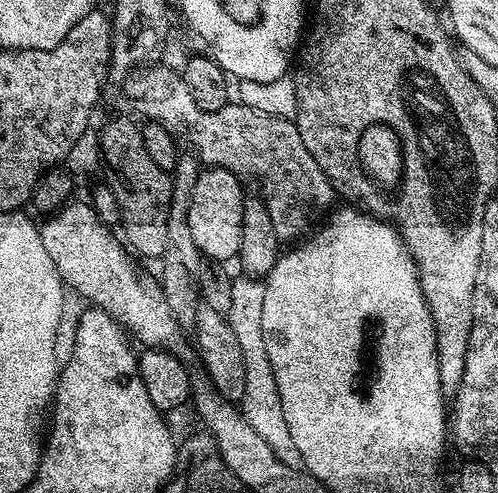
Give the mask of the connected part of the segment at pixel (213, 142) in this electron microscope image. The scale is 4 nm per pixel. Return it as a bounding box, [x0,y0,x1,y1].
[126,65,336,240]

